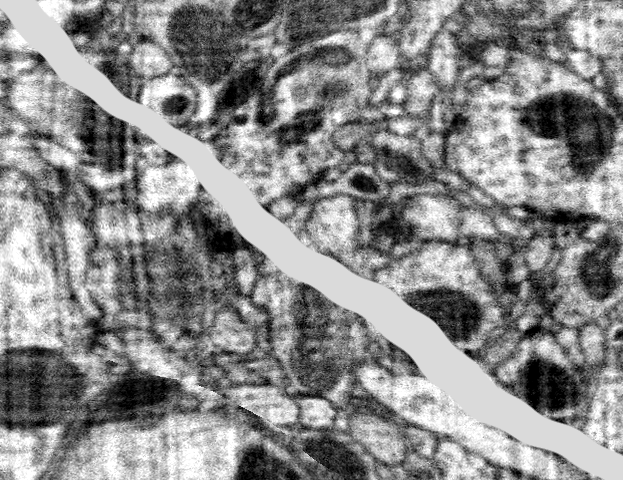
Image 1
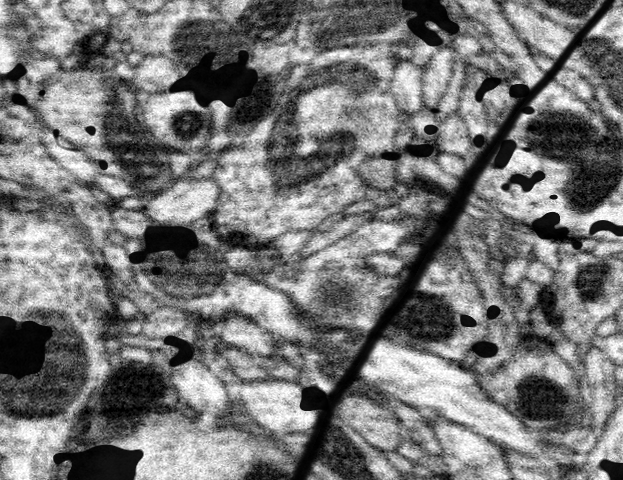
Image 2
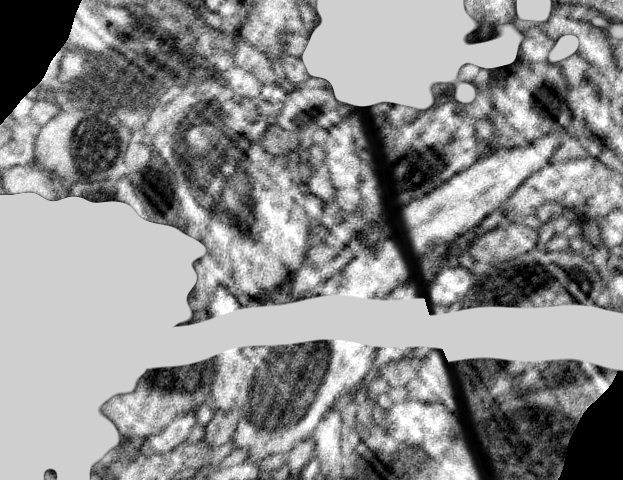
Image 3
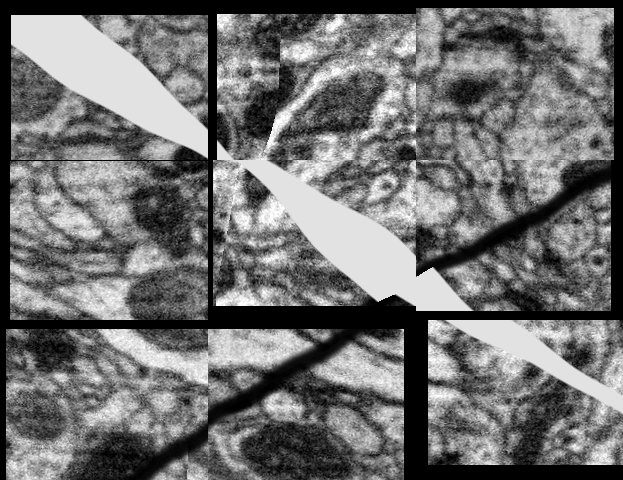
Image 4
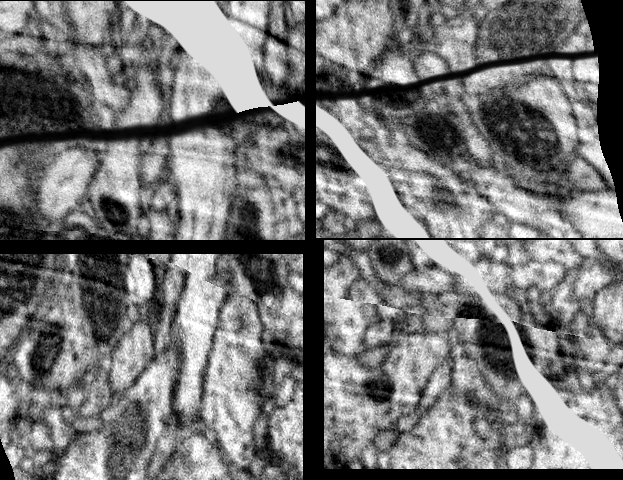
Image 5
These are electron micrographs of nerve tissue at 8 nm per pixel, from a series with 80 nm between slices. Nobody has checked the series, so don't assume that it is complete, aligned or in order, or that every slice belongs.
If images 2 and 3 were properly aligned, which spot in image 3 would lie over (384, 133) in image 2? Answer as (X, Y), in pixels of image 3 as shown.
(257, 114)

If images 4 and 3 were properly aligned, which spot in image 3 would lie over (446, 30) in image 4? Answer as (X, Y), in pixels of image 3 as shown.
(220, 25)

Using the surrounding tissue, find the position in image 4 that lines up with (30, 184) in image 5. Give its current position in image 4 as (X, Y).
(199, 473)

